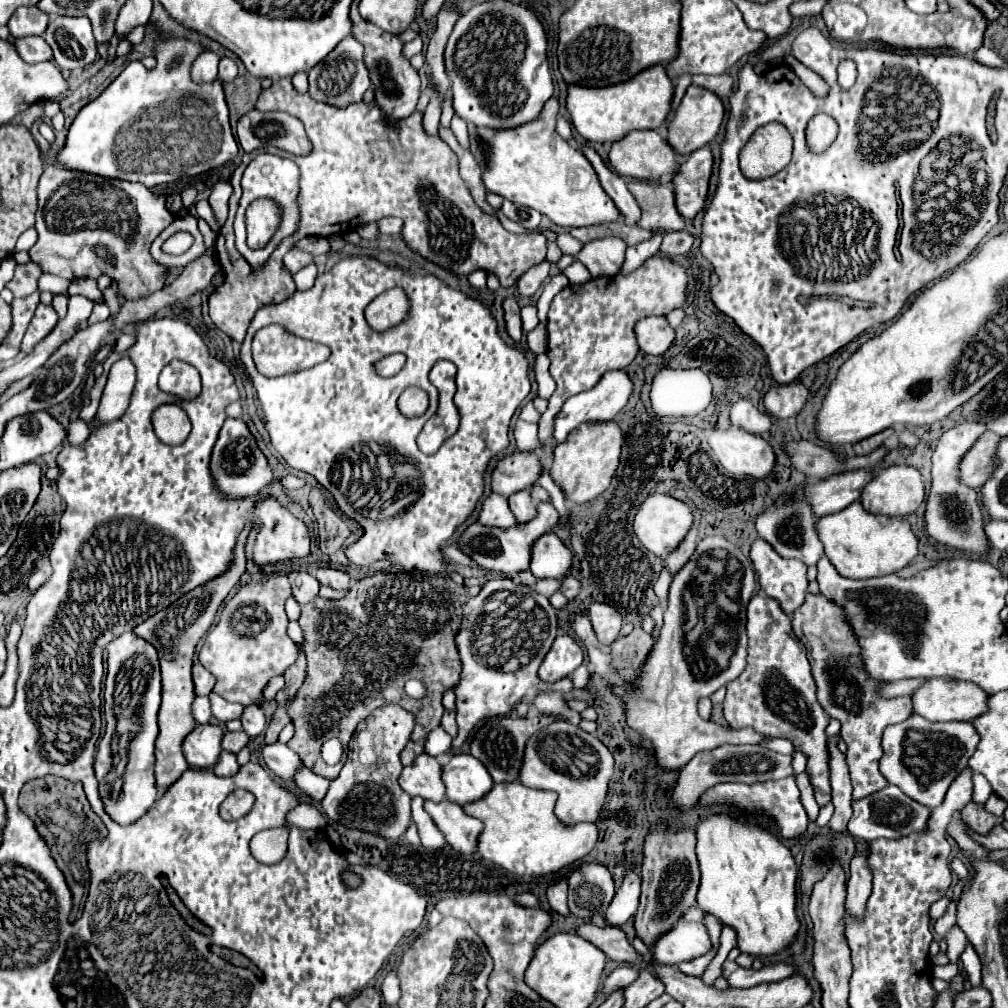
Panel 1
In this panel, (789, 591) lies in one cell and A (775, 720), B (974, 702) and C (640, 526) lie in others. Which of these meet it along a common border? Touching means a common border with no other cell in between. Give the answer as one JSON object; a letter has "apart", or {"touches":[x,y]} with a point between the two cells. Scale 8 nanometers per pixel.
{"A":{"touches":[777,602]},"B":"apart","C":"apart"}

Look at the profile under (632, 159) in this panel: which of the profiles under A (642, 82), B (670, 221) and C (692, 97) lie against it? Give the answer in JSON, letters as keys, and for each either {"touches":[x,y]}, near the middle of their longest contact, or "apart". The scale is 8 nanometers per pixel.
{"A":{"touches":[634,130]},"B":{"touches":[642,180]},"C":{"touches":[672,146]}}

